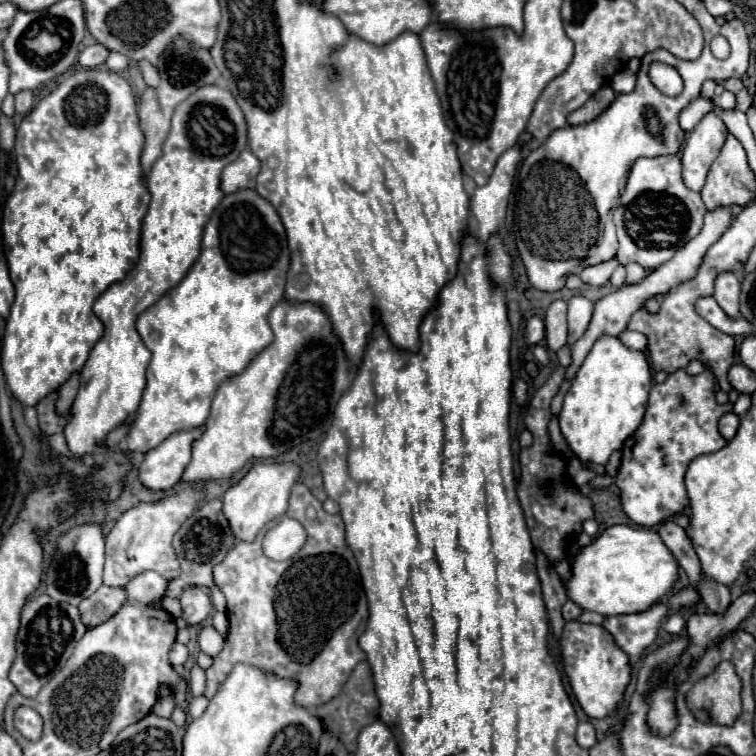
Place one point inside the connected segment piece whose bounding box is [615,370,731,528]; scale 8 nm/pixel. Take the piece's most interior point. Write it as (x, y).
(681, 422)

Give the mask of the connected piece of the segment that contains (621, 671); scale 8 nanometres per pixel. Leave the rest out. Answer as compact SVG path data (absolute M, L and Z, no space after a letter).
M577 620L565 622L559 642L565 660L565 672L577 702L589 718L605 718L619 704L631 680L629 656L617 646L615 638L603 626L583 624Z

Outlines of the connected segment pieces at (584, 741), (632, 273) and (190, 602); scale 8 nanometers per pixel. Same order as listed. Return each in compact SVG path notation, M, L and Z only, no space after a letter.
M581 722L579 728L577 728L577 742L583 746L583 748L591 748L597 738L595 738L595 728L591 722Z
M627 264L625 268L627 268L627 284L637 284L647 276L647 272L639 264Z
M197 586L185 588L179 600L181 600L181 608L183 608L181 618L187 624L201 624L203 620L207 620L211 616L211 610L213 610L211 598L201 588L197 588Z

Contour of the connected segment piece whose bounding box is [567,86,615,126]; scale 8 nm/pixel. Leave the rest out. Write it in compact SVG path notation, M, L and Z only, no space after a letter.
M603 86L581 108L577 108L575 112L571 112L569 118L567 118L567 122L573 124L573 126L577 126L577 124L585 124L589 120L595 120L613 100L615 100L613 88L611 86Z

